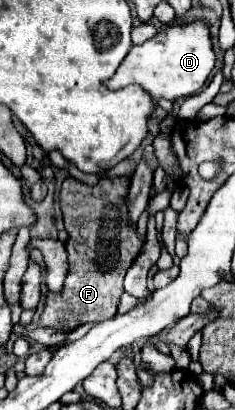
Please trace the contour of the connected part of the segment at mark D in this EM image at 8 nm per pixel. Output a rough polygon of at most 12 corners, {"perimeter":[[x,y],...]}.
{"perimeter":[[203,18],[133,46],[107,88],[197,94],[217,56]]}

